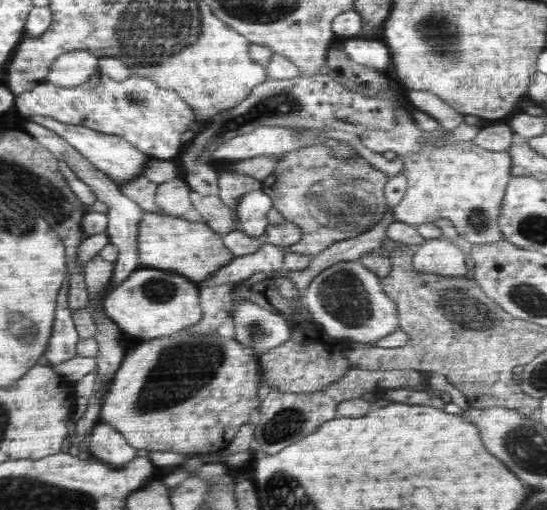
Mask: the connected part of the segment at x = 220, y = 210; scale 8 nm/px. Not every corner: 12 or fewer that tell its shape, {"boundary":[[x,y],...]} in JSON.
{"boundary":[[195,191],[190,202],[218,235],[235,231],[235,220],[219,196]]}

